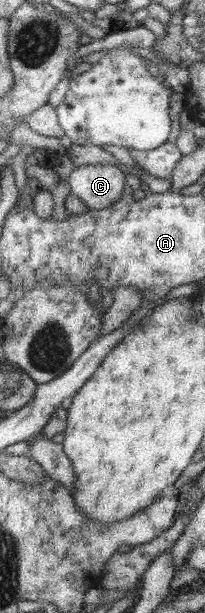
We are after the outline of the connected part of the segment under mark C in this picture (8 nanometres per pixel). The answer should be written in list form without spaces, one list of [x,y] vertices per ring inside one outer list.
[[[81,165],[70,173],[71,193],[86,204],[86,208],[104,210],[112,207],[124,196],[125,175],[116,165]]]

